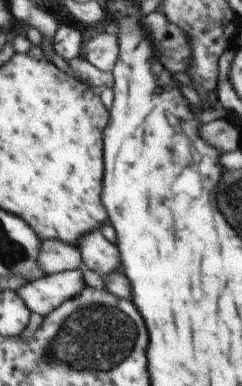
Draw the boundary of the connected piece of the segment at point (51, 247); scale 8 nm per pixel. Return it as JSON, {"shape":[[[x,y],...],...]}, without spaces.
{"shape":[[[42,239],[42,250],[39,252],[39,264],[44,273],[54,275],[79,269],[81,254],[76,246],[60,240]]]}

